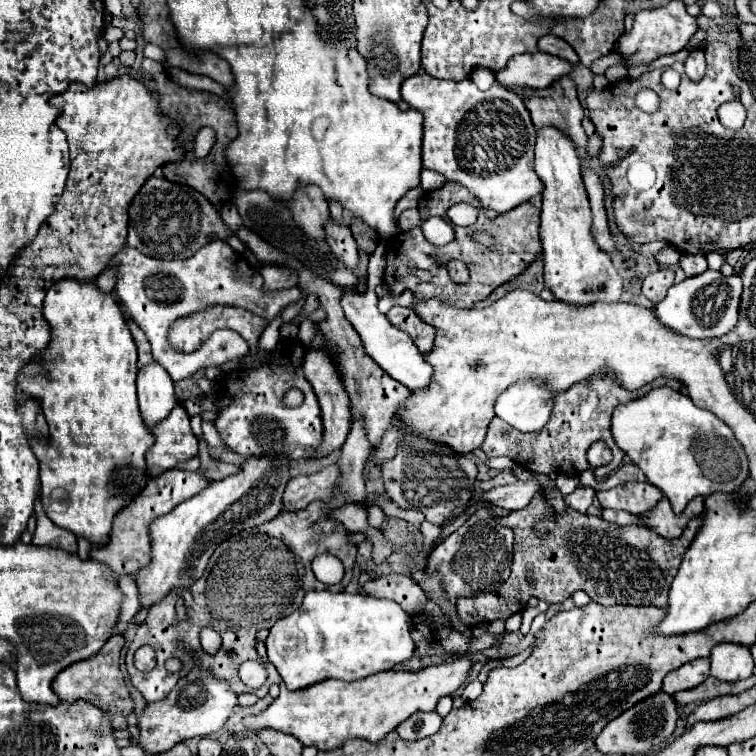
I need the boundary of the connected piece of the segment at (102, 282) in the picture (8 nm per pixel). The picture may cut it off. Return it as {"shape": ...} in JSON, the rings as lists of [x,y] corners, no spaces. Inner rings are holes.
{"shape":[[[111,268],[103,270],[99,274],[99,280],[95,280],[95,286],[103,292],[103,294],[109,294],[113,292],[113,286],[115,286],[115,276],[111,276]]]}

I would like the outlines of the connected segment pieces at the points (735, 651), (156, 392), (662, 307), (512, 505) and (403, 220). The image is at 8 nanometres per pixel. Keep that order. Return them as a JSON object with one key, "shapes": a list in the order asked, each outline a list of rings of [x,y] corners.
{"shapes":[[[[719,644],[719,648],[711,652],[709,660],[711,660],[711,676],[721,682],[737,682],[753,674],[753,658],[749,648],[739,648],[737,644]]],[[[151,362],[139,368],[137,396],[139,396],[141,416],[149,426],[167,418],[171,406],[177,404],[177,398],[173,394],[173,380],[167,376],[165,368],[159,362]]],[[[705,270],[699,276],[685,278],[667,290],[667,296],[655,304],[655,314],[667,328],[689,338],[713,338],[727,334],[737,324],[737,310],[741,298],[741,278],[723,276],[721,272]]],[[[529,480],[529,482],[515,482],[511,486],[497,486],[489,492],[485,492],[485,502],[493,504],[493,506],[499,506],[499,508],[505,508],[505,510],[521,510],[525,508],[531,498],[541,492],[541,486],[539,482],[535,480]]],[[[417,208],[405,210],[405,212],[399,216],[399,226],[401,226],[401,230],[411,230],[411,228],[421,226],[421,216],[419,216]]]]}

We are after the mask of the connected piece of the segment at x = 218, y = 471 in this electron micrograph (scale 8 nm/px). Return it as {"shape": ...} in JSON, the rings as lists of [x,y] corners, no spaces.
{"shape":[[[199,438],[199,458],[201,458],[201,468],[205,470],[205,474],[207,474],[209,480],[223,480],[223,478],[227,478],[231,474],[241,472],[239,466],[231,466],[231,464],[225,464],[225,462],[213,464],[205,438]]]}

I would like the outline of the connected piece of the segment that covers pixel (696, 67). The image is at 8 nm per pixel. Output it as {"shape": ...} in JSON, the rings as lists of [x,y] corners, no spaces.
{"shape":[[[697,48],[697,50],[691,50],[687,60],[685,60],[685,72],[691,80],[699,82],[703,80],[705,76],[705,70],[707,70],[707,64],[705,64],[705,56],[703,56],[703,50]]]}

